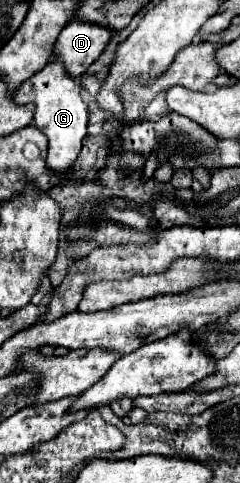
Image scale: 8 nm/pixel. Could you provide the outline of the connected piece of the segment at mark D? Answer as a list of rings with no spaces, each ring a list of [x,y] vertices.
[[[74,19],[58,37],[56,59],[66,65],[70,77],[80,77],[102,55],[112,35],[114,31],[104,25]]]

